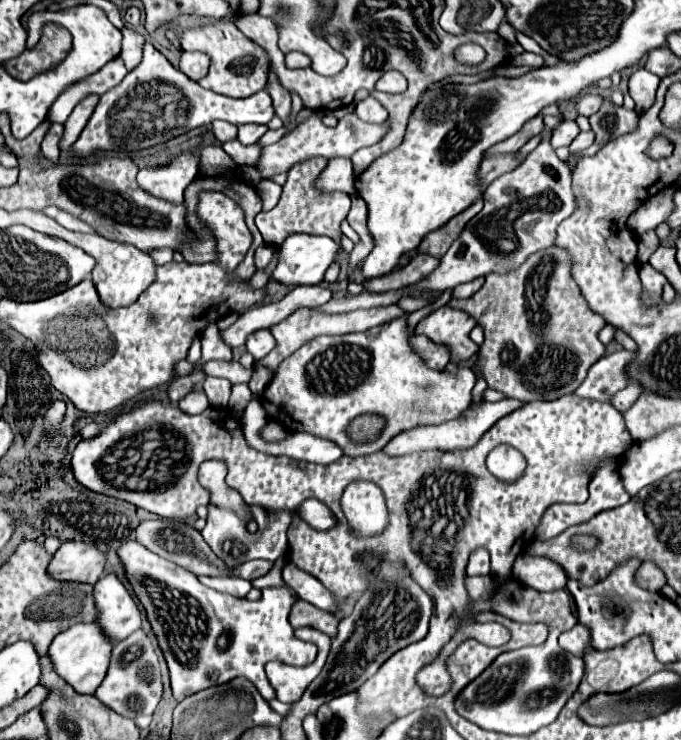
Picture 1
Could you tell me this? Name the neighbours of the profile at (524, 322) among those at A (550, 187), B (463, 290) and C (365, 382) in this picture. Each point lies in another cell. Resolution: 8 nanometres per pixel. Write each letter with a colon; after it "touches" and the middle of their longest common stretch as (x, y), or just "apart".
A: touches (521, 264)
B: touches (470, 295)
C: touches (474, 371)

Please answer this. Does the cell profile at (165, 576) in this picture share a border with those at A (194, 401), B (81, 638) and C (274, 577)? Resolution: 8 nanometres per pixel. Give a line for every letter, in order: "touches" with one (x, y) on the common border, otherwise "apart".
A: apart
B: apart
C: touches (272, 587)

